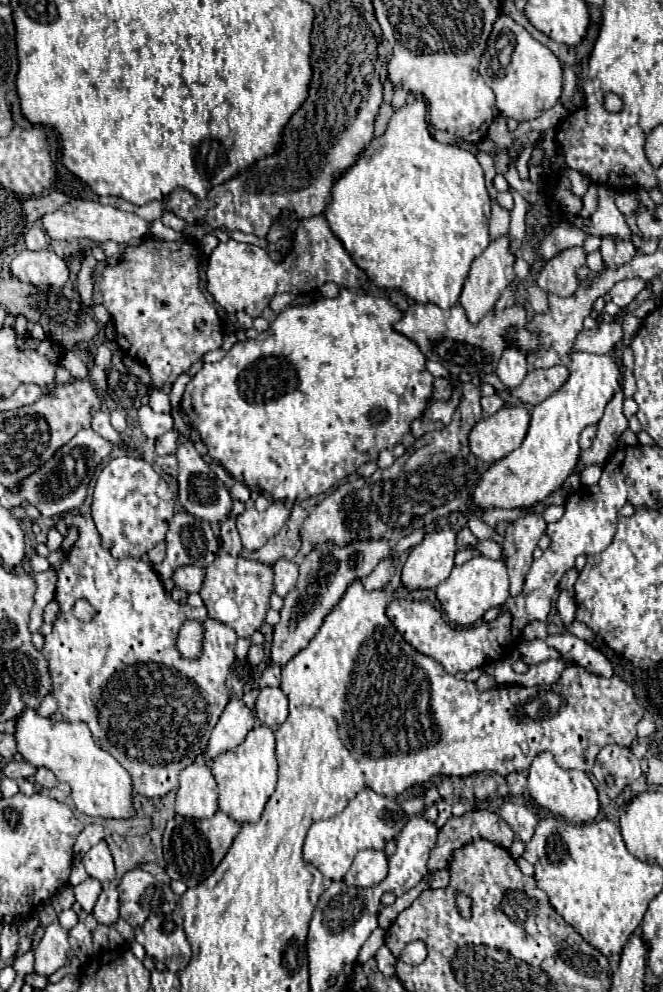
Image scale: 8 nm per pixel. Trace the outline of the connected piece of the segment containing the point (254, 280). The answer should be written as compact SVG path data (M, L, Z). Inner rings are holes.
M323 214L299 222L285 262L273 262L259 246L227 240L211 252L207 266L207 290L215 302L223 306L227 314L247 312L251 318L261 316L263 308L269 306L269 300L275 294L305 294L321 288L327 282L335 282L339 288L359 290L367 284L367 274L349 258L347 250L335 238Z

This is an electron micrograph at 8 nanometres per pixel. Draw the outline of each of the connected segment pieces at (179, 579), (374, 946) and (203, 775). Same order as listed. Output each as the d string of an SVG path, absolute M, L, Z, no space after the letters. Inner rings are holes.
M181 566L181 568L177 568L177 572L173 572L171 578L173 578L177 588L191 594L191 592L201 590L203 576L205 576L205 572L201 568L197 568L197 566Z
M375 928L375 930L373 930L373 934L369 936L369 940L365 942L365 946L363 946L361 952L359 952L359 962L361 962L361 964L367 962L371 956L377 954L377 950L379 950L381 944L383 944L383 934L385 934L383 928Z
M193 762L179 774L175 810L187 818L211 818L217 812L217 782L207 764Z

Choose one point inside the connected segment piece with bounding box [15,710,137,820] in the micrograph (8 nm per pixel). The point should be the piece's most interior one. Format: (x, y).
(100, 786)

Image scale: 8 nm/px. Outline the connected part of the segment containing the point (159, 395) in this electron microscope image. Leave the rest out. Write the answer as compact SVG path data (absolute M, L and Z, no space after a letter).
M153 390L151 392L151 400L149 400L149 406L155 410L155 412L171 412L171 402L169 402L169 394L163 392L163 390Z

